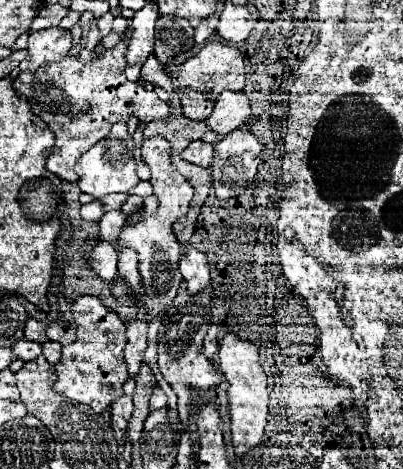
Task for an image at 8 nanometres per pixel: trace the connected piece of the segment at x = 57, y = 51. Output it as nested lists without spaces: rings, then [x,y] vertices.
[[[50,26],[44,30],[30,32],[28,56],[20,62],[20,70],[38,70],[42,64],[62,60],[74,44],[72,30]]]

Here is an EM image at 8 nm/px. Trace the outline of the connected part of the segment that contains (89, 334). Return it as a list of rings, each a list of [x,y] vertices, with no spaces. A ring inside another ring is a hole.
[[[82,296],[72,306],[74,322],[76,322],[76,340],[70,346],[62,348],[60,362],[56,364],[58,380],[54,384],[54,390],[58,394],[68,396],[74,402],[88,404],[96,412],[104,412],[110,408],[110,404],[120,398],[122,384],[128,378],[128,370],[124,364],[124,344],[126,326],[118,318],[118,314],[110,312],[100,298],[96,296]],[[82,338],[82,340],[80,340]],[[88,338],[88,340],[84,340]]]

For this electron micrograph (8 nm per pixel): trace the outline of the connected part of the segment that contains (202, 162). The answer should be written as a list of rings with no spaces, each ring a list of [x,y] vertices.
[[[196,140],[196,142],[190,142],[184,150],[182,150],[182,160],[190,162],[190,164],[196,164],[196,166],[204,166],[208,168],[210,162],[212,162],[212,154],[214,154],[214,148],[212,144],[206,144],[202,140]]]

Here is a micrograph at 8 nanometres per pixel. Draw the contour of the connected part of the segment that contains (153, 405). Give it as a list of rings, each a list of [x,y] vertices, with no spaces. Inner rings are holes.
[[[156,388],[154,394],[152,394],[152,398],[150,398],[150,410],[154,412],[154,410],[162,410],[162,408],[166,408],[166,406],[168,406],[166,394],[164,394],[160,388]]]

